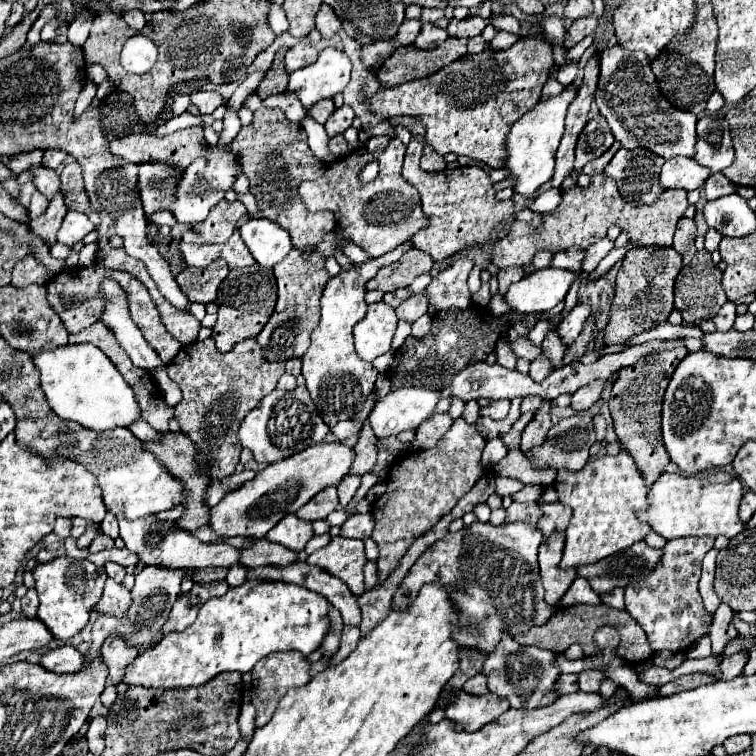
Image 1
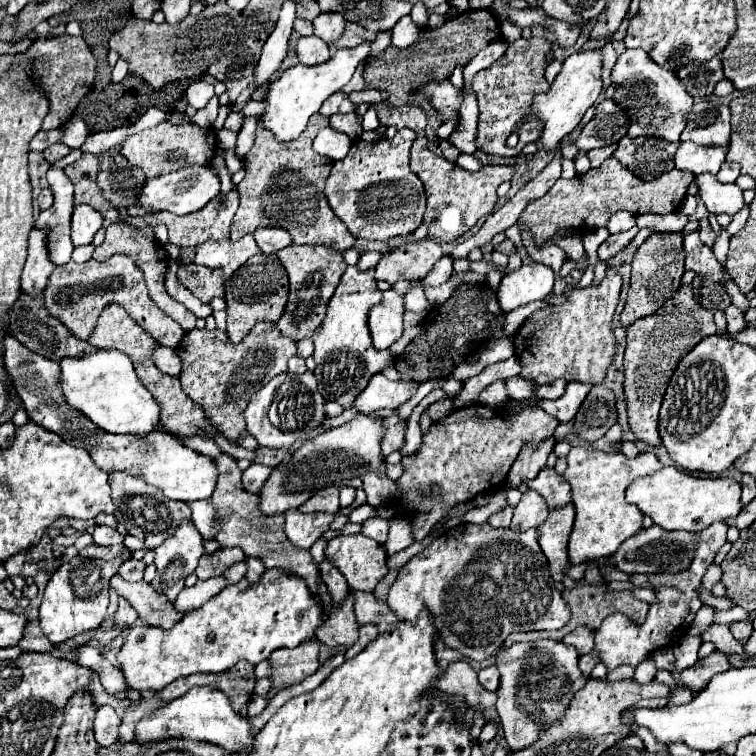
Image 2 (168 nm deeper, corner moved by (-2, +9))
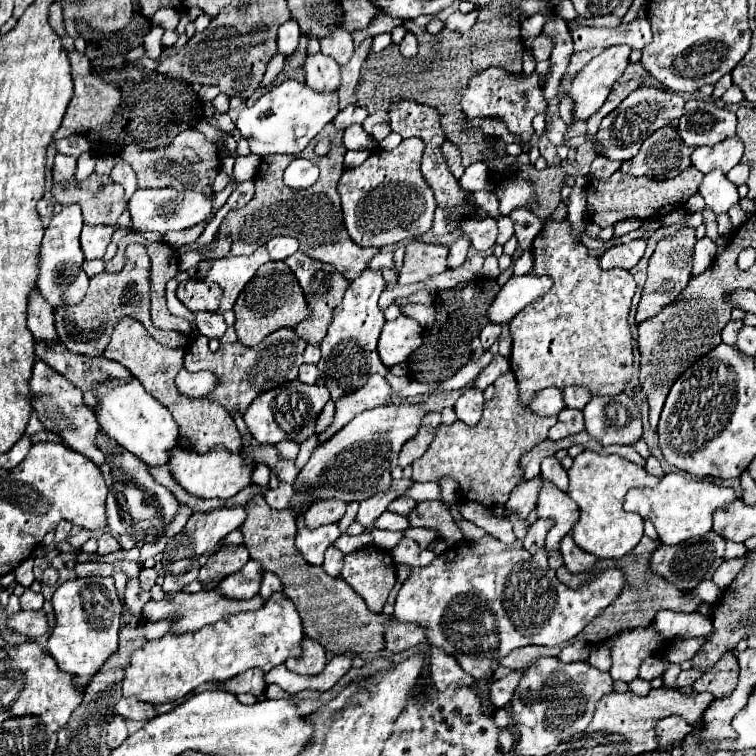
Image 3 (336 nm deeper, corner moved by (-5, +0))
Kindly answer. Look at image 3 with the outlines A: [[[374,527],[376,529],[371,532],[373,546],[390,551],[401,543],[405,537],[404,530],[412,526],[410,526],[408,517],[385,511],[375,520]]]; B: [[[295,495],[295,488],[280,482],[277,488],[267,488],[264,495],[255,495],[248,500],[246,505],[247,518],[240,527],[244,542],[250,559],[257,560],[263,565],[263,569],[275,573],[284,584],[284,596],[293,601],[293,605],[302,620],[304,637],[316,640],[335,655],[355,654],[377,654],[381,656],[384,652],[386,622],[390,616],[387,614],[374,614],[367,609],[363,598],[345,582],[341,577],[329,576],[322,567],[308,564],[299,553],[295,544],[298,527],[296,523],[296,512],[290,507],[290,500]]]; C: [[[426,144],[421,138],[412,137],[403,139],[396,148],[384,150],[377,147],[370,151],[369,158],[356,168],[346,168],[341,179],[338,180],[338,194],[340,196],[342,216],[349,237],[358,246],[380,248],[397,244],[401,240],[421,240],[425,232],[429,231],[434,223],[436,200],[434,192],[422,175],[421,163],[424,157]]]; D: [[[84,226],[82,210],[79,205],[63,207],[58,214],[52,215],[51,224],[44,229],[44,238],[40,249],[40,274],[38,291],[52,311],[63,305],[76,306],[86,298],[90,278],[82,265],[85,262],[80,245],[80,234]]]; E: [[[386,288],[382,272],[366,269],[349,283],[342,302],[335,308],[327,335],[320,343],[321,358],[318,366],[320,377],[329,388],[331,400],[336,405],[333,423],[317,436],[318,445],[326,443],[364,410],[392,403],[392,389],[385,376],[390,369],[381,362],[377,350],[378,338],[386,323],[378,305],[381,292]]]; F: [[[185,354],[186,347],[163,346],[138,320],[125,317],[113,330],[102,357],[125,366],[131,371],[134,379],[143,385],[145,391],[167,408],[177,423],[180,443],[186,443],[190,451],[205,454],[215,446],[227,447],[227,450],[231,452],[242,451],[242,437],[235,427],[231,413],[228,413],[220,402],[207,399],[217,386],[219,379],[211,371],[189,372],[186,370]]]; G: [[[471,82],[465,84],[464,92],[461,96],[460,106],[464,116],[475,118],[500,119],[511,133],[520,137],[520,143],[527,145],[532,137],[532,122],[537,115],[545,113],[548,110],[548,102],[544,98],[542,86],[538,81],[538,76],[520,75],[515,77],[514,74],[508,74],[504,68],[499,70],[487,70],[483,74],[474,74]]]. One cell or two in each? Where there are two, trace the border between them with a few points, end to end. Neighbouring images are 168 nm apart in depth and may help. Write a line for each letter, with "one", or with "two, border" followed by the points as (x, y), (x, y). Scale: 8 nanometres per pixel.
A: two, border (376, 529), (390, 529), (403, 531)
B: two, border (264, 495), (264, 499), (271, 507), (290, 508)
C: one
D: one
E: two, border (384, 376), (379, 373), (372, 374), (355, 391), (343, 394), (334, 401)
F: two, border (183, 366), (174, 377), (174, 383), (177, 388), (190, 397), (206, 397)
G: one

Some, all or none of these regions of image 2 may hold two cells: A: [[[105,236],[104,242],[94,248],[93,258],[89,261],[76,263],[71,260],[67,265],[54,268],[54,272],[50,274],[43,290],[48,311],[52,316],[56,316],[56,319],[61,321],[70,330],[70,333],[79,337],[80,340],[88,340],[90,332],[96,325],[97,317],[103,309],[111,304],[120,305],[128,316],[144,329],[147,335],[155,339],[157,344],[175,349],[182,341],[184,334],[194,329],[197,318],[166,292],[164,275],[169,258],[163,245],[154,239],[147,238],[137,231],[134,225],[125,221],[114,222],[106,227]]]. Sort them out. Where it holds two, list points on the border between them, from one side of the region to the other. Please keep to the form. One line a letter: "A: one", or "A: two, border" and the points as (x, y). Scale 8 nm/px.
A: two, border (92, 258), (102, 261), (112, 254), (126, 254), (143, 274), (153, 302), (186, 332)

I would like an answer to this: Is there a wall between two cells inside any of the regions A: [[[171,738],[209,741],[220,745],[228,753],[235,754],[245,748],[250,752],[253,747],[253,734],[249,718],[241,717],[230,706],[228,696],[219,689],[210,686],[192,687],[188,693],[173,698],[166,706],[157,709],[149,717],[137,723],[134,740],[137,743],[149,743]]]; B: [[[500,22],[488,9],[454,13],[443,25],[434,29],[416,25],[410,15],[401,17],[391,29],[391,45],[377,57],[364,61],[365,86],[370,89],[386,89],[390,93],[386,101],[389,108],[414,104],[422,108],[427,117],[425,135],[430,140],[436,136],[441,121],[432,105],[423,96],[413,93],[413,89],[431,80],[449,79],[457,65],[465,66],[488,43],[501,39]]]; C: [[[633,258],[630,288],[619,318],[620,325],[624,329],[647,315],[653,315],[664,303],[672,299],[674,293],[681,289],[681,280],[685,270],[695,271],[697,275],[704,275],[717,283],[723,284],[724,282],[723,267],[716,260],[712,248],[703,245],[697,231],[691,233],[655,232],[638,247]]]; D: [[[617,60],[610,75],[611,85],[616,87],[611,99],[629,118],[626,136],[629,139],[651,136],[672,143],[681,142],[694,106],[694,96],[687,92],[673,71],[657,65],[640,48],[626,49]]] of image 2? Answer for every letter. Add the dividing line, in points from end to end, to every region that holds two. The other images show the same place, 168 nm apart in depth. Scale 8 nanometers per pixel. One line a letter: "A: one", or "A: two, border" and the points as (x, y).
A: one
B: two, border (421, 26), (414, 42), (404, 47), (391, 45)
C: two, border (682, 232), (683, 264), (685, 269)
D: one

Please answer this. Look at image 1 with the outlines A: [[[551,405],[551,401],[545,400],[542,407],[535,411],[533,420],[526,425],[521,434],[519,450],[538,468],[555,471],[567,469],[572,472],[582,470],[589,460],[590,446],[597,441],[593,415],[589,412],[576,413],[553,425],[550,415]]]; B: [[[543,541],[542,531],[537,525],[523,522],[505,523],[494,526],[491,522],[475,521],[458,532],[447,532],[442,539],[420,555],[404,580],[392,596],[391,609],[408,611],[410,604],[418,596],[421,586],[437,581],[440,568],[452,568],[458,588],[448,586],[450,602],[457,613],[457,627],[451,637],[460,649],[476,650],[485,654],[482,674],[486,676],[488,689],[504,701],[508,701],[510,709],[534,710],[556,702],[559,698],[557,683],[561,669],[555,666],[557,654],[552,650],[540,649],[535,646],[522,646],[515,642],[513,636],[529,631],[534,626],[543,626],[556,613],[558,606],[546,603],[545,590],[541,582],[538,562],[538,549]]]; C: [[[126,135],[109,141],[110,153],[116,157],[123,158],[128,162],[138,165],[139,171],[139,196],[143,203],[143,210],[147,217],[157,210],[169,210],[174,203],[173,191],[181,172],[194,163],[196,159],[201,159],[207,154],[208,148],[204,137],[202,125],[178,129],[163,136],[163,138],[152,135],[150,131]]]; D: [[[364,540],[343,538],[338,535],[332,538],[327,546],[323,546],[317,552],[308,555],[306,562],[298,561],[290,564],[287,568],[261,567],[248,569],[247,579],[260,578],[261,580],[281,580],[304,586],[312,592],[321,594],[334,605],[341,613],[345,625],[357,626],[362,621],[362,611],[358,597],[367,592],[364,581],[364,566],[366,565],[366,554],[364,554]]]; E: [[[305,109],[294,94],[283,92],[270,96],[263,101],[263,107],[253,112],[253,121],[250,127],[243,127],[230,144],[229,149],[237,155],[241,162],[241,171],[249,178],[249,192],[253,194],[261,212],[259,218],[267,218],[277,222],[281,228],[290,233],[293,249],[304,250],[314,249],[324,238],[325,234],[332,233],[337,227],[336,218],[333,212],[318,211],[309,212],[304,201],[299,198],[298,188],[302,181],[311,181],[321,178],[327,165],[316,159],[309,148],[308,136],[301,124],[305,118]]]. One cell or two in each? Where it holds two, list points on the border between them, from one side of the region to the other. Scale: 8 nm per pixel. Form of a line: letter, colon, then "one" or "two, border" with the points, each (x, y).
A: two, border (553, 425), (547, 431), (546, 439), (531, 451), (528, 458)
B: two, border (512, 637), (504, 632), (495, 647), (485, 655)
C: two, border (138, 165), (144, 162), (165, 162), (176, 172), (180, 173)
D: two, border (306, 563), (318, 565), (337, 577), (357, 597)
E: two, border (263, 107), (277, 106), (291, 121), (300, 124)

